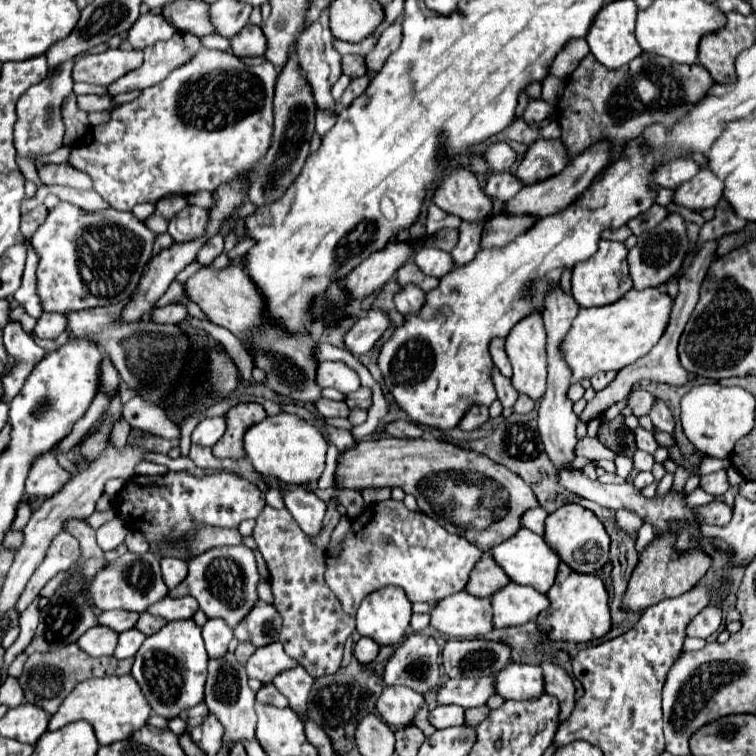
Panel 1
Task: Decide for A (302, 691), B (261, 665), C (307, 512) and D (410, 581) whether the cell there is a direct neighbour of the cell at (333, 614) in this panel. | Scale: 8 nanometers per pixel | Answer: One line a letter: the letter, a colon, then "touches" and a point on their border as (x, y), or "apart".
A: touches (305, 670)
B: touches (286, 653)
C: touches (297, 522)
D: touches (332, 591)

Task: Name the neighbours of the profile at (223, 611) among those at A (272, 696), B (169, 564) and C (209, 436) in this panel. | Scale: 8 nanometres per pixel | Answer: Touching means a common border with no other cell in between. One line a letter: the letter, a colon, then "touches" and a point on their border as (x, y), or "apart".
A: apart
B: touches (182, 579)
C: apart

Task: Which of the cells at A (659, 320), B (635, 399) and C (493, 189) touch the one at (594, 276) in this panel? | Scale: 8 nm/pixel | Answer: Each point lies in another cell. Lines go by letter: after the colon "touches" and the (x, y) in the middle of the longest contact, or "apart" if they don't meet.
A: touches (608, 303)
B: apart
C: apart

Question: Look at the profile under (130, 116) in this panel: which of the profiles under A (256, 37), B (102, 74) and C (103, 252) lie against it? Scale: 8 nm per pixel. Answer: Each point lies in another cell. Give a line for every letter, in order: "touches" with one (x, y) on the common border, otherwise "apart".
A: touches (235, 54)
B: apart
C: touches (119, 209)

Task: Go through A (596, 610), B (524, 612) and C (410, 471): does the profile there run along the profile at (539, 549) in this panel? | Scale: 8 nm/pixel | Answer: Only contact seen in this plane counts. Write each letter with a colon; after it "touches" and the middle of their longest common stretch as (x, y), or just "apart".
A: touches (554, 579)
B: touches (528, 585)
C: touches (504, 539)

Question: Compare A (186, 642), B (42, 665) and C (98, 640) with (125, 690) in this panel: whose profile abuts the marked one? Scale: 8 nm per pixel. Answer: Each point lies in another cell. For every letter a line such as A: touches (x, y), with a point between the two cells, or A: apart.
A: touches (142, 693)
B: touches (83, 681)
C: apart

